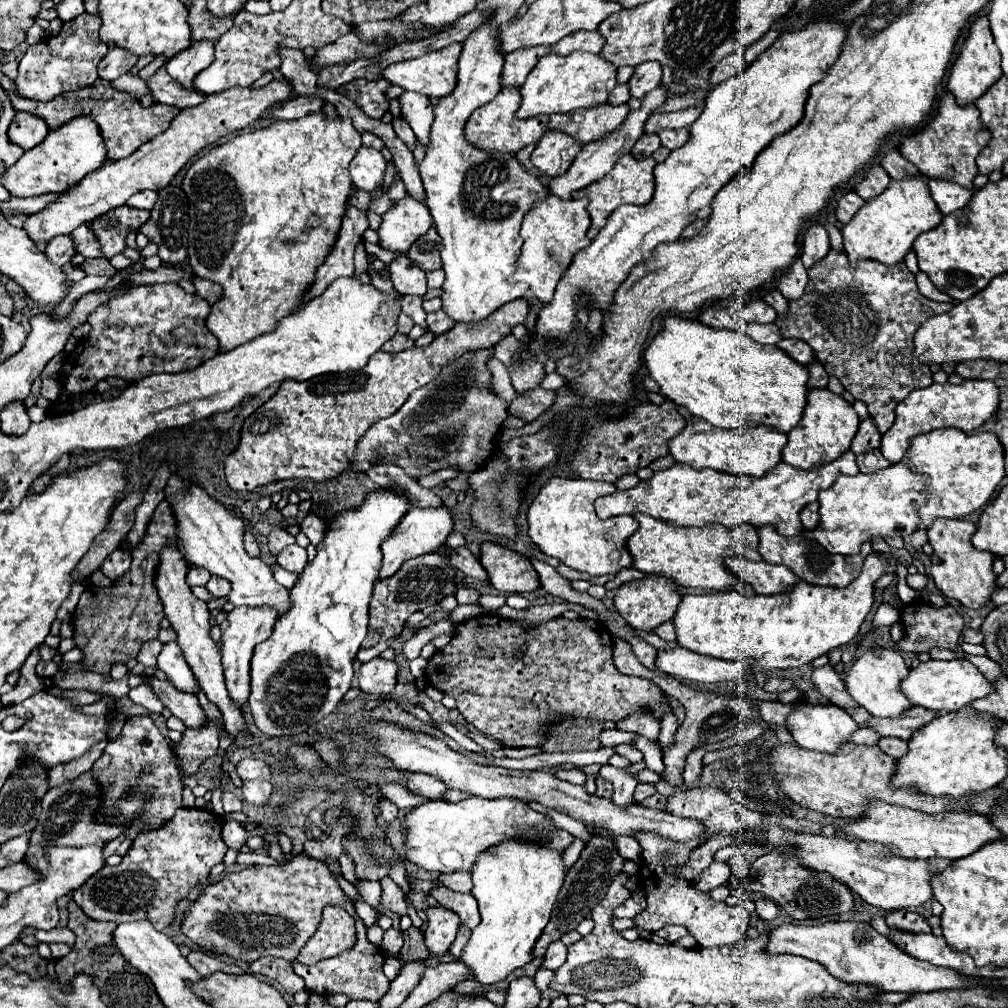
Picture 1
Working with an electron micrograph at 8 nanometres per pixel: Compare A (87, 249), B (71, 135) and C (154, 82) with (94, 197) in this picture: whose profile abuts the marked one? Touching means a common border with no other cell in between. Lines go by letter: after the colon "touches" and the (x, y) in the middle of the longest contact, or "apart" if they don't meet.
A: touches (77, 227)
B: touches (81, 179)
C: touches (196, 104)

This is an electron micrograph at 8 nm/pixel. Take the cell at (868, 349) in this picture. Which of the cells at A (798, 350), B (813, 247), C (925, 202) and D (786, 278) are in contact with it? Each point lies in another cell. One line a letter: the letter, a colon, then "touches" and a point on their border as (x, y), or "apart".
A: touches (804, 341)
B: touches (819, 261)
C: touches (868, 258)
D: touches (805, 287)

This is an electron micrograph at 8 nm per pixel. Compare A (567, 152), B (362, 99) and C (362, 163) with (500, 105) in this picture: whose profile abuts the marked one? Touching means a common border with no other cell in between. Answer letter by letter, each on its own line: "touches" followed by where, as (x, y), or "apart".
A: touches (542, 136)
B: apart
C: apart

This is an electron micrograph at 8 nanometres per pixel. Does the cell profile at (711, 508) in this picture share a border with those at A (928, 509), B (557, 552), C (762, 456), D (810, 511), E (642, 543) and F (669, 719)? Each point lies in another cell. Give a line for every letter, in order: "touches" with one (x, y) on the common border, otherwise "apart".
A: touches (834, 482)
B: touches (607, 517)
C: touches (727, 472)
D: touches (800, 512)
E: touches (680, 525)
F: apart

